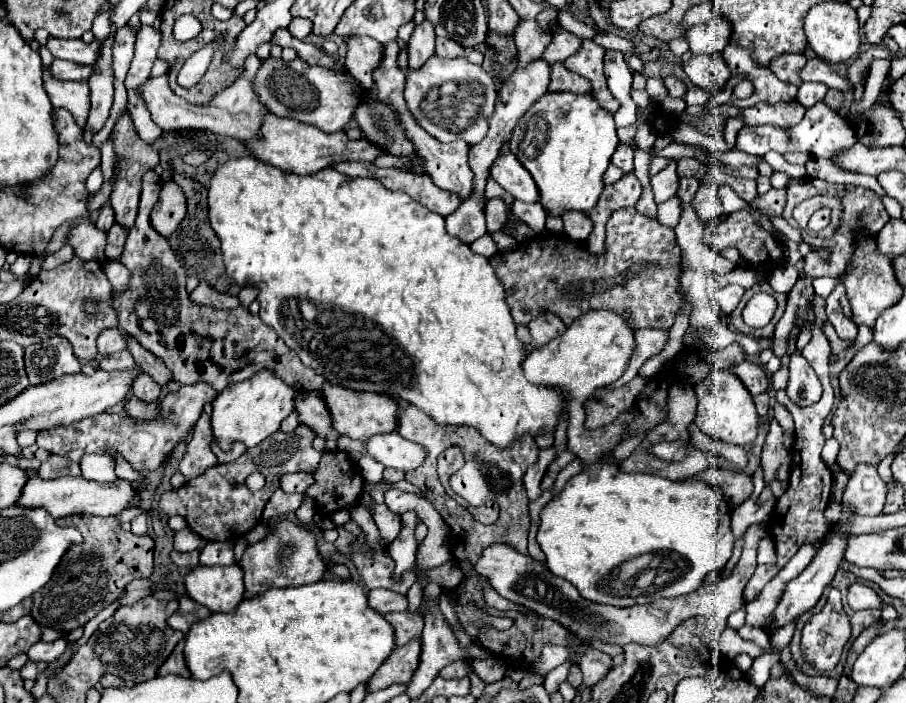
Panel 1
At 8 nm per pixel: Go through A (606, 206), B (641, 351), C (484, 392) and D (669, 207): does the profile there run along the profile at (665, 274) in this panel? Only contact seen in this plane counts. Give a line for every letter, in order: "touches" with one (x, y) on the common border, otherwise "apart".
A: touches (605, 232)
B: touches (651, 329)
C: touches (504, 291)
D: touches (664, 224)

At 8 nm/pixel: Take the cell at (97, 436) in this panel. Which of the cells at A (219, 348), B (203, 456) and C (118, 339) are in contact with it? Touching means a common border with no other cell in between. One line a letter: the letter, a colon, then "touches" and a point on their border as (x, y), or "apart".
A: touches (202, 381)
B: touches (196, 420)
C: apart

